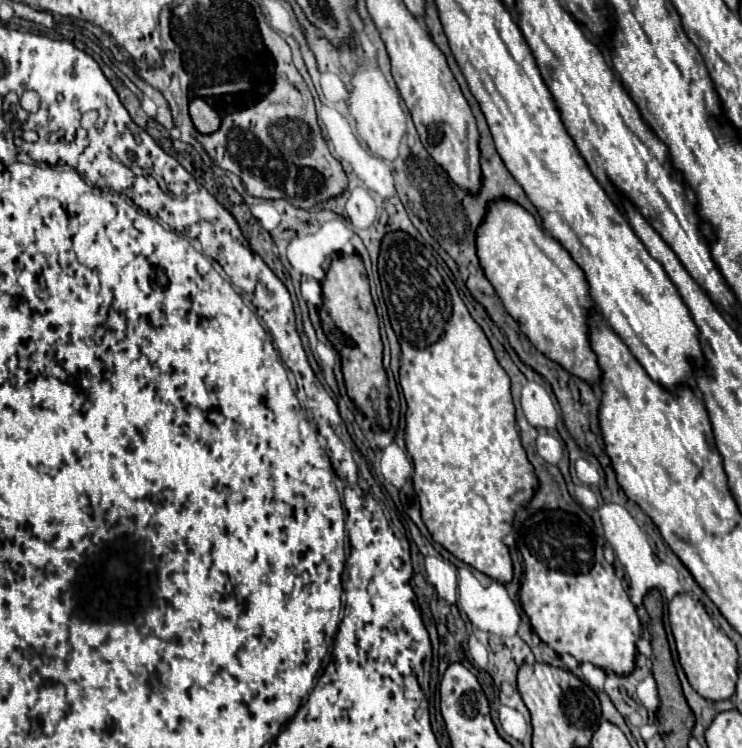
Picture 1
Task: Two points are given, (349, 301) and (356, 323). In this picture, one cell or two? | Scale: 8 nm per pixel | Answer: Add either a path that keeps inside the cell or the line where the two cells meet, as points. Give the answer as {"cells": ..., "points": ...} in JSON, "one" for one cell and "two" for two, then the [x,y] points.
{"cells":"one","points":[[350,312]]}

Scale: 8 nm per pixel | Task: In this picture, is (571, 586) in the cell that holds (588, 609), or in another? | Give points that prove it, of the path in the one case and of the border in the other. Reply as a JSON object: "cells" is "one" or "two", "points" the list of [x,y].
{"cells":"one","points":[[580,596]]}

